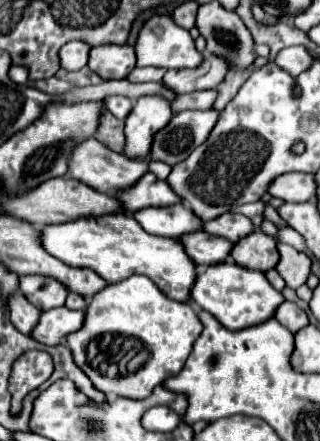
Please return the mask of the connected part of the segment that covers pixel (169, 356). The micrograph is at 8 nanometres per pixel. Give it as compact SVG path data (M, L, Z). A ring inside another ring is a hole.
M134 276L118 284L108 284L98 292L90 300L84 326L76 334L68 334L66 344L74 354L74 362L100 392L114 392L126 398L148 398L158 384L184 368L192 344L200 334L202 324L190 304L170 300L150 278ZM112 340L114 344L122 344L116 346L116 356L112 356Z

